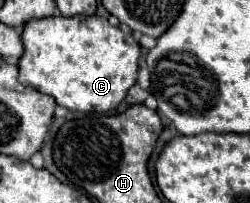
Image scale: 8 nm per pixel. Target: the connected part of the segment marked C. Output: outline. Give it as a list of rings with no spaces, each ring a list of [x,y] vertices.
[[[100,16],[34,18],[22,30],[24,52],[18,60],[18,78],[52,96],[60,106],[78,112],[110,112],[136,84],[140,44],[130,32],[112,26]]]

